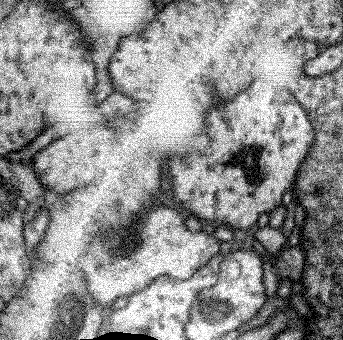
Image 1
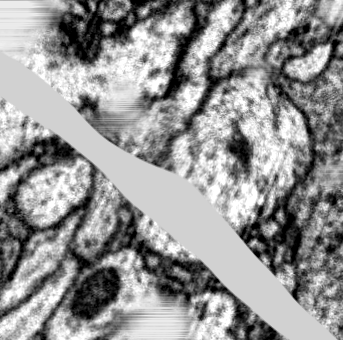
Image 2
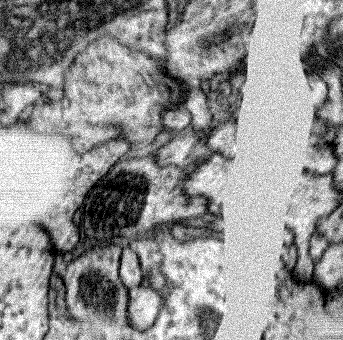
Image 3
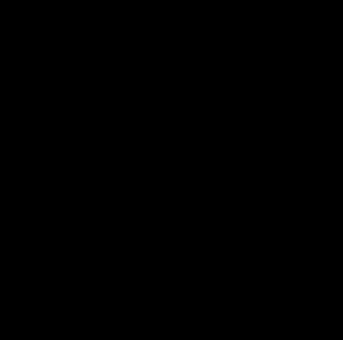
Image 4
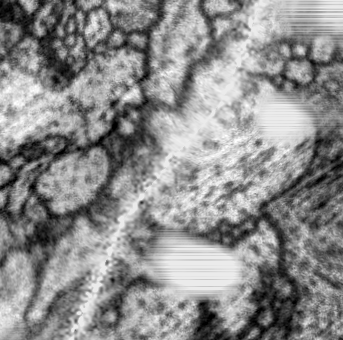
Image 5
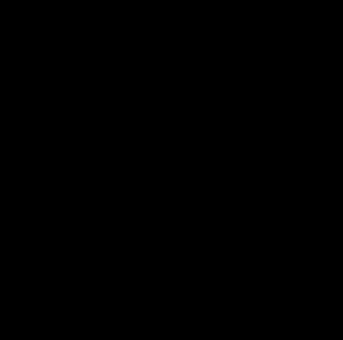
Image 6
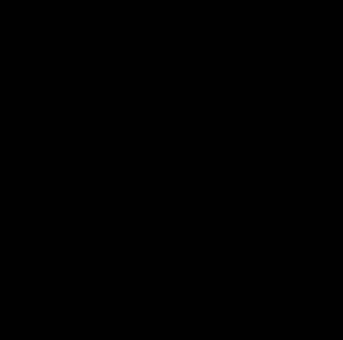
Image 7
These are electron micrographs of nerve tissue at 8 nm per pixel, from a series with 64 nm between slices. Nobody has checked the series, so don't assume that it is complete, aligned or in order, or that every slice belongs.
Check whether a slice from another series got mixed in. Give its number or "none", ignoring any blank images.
3

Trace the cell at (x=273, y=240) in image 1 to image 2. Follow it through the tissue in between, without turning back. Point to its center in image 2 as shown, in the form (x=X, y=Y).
(x=257, y=245)

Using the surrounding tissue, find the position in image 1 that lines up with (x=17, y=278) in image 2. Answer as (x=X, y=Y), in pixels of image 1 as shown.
(x=45, y=237)

